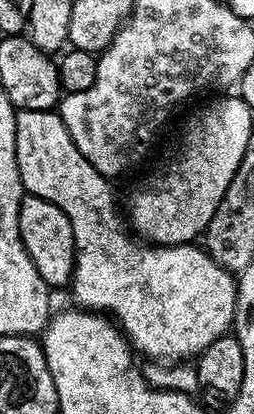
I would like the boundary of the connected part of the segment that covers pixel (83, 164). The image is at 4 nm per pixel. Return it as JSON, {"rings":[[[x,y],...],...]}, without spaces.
{"rings":[[[57,110],[53,111],[18,111],[16,114],[16,161],[18,162],[18,172],[22,182],[22,190],[27,195],[44,197],[44,201],[52,201],[61,209],[68,221],[72,225],[72,237],[74,238],[74,277],[72,288],[74,287],[74,299],[79,308],[105,313],[113,319],[120,328],[123,335],[126,336],[131,348],[139,356],[147,355],[146,359],[150,361],[190,361],[201,355],[212,341],[216,341],[220,336],[227,334],[231,330],[234,321],[234,310],[236,309],[236,279],[225,267],[220,266],[212,256],[201,246],[194,243],[181,243],[175,247],[159,247],[157,245],[143,245],[128,230],[124,222],[124,215],[118,212],[118,203],[114,200],[114,191],[110,188],[111,180],[100,174],[97,169],[87,161],[84,153],[76,149],[68,129],[64,125],[61,115]]]}

